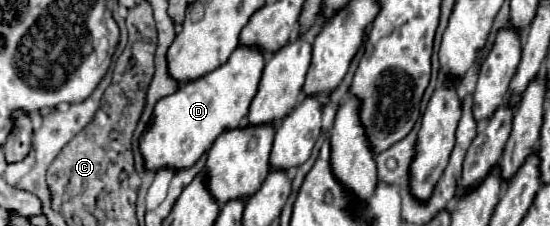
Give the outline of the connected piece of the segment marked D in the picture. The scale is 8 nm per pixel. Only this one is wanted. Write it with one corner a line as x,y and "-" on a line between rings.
239,46
225,64
213,72
179,86
171,96
161,98
155,104
153,120
147,132
139,140
139,148
147,170
187,170
191,168
225,130
239,128
249,112
249,104
255,98
261,72
263,72
263,52
257,48

